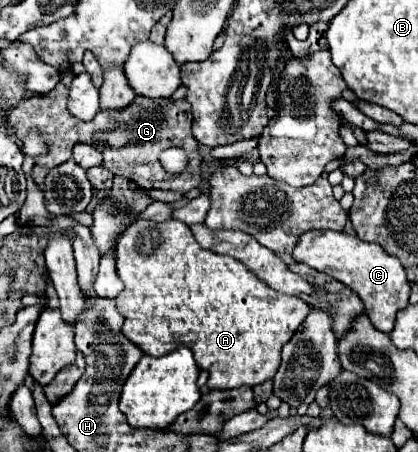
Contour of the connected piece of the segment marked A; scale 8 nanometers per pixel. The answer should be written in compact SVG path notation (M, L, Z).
M139 220L135 224L131 224L125 234L121 236L119 244L117 244L117 274L119 278L123 280L125 284L125 290L115 298L115 304L117 304L117 312L123 316L123 326L121 326L121 334L133 342L137 348L141 348L143 354L149 354L149 356L165 356L169 352L173 352L175 348L189 348L195 356L195 362L201 370L209 372L209 380L207 380L207 386L211 390L231 390L231 388L237 388L237 386L257 386L265 380L273 380L277 368L279 368L279 362L281 362L281 348L285 346L285 342L289 342L289 338L297 332L297 328L301 326L301 322L307 318L309 314L309 304L305 300L301 300L299 296L285 296L285 294L279 294L277 290L271 290L269 286L265 286L255 274L251 274L245 266L241 266L239 260L231 258L231 256L219 256L215 252L209 252L209 250L203 250L197 240L193 238L193 232L187 224L179 222L179 220L165 220L161 224L157 222L151 222L151 220Z

